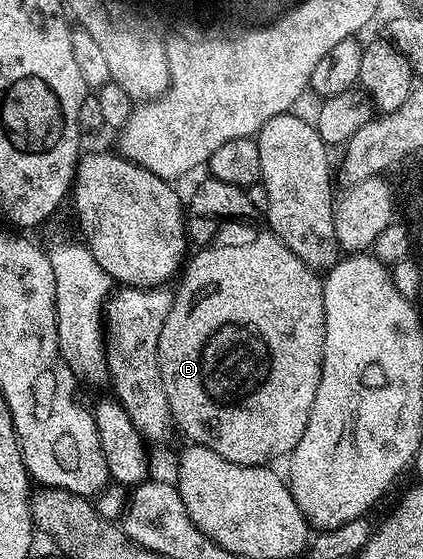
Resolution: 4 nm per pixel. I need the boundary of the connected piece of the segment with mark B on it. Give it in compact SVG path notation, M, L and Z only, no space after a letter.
M264 230L261 236L256 236L253 240L248 240L245 244L224 244L221 248L204 248L196 257L189 259L186 264L186 272L188 268L188 277L180 284L180 293L175 293L172 301L172 309L166 318L166 322L162 326L162 334L158 338L158 366L160 367L160 377L162 378L162 390L166 392L166 402L172 411L172 418L177 429L181 428L189 437L187 438L193 444L201 444L206 446L218 454L224 460L229 460L232 464L250 464L253 466L264 466L268 460L276 460L279 456L287 457L298 446L298 442L302 438L302 434L306 430L306 422L310 418L310 410L314 406L314 396L318 394L318 382L322 374L322 358L324 357L324 285L321 277L313 272L311 268L307 268L302 262L302 258L298 258L277 236L273 236L271 231Z

